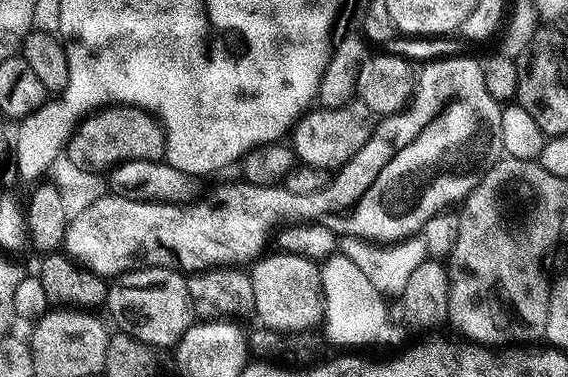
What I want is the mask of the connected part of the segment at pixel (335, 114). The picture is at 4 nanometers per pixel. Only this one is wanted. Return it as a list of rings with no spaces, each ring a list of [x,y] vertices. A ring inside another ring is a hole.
[[[357,98],[339,108],[311,107],[292,129],[294,155],[303,165],[337,170],[347,164],[366,145],[375,127],[368,106],[364,106]]]

